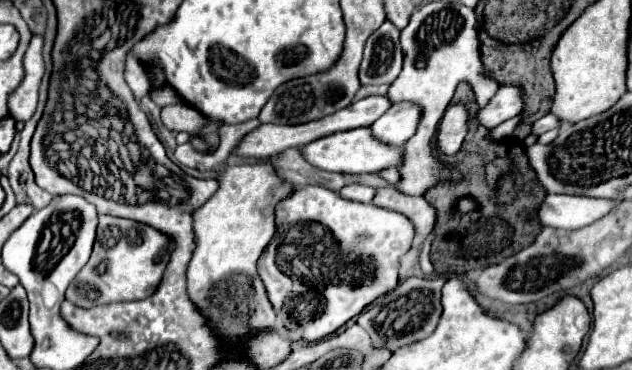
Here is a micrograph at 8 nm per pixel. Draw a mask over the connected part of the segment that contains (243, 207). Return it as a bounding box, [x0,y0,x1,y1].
[187,161,297,339]

